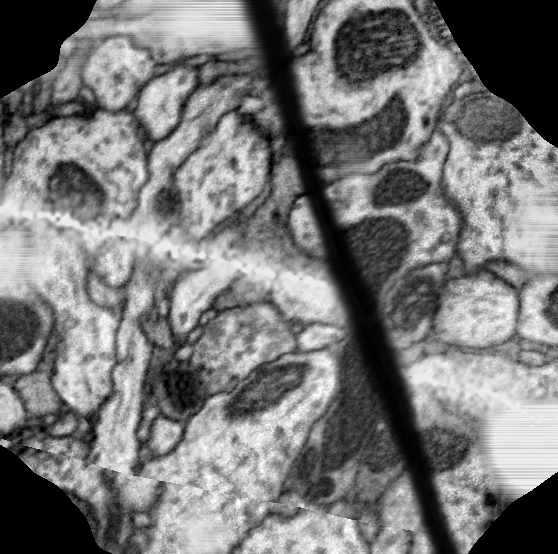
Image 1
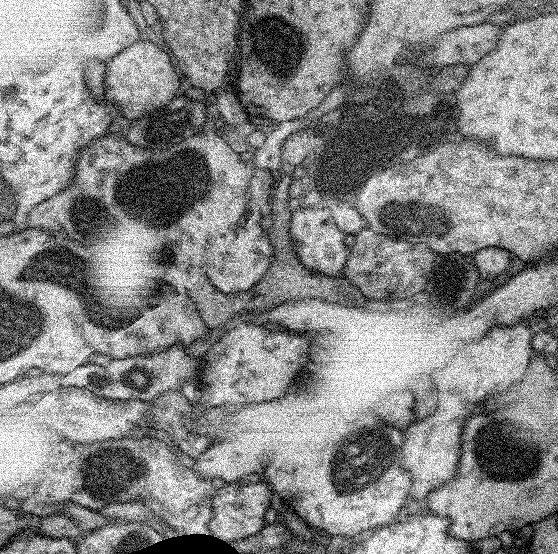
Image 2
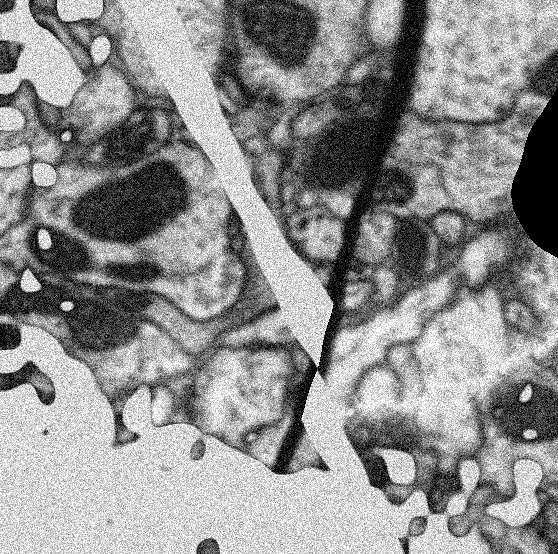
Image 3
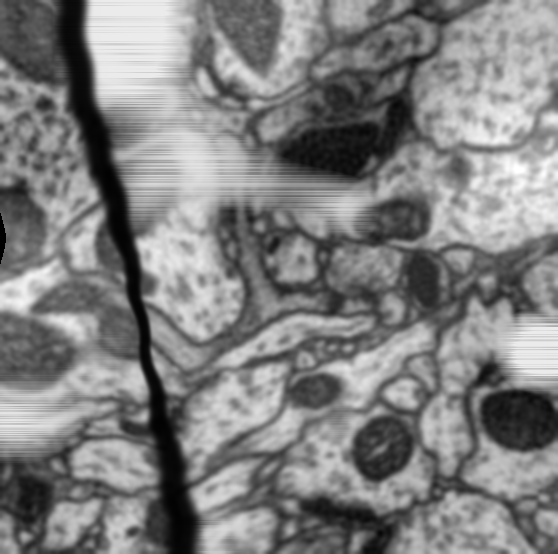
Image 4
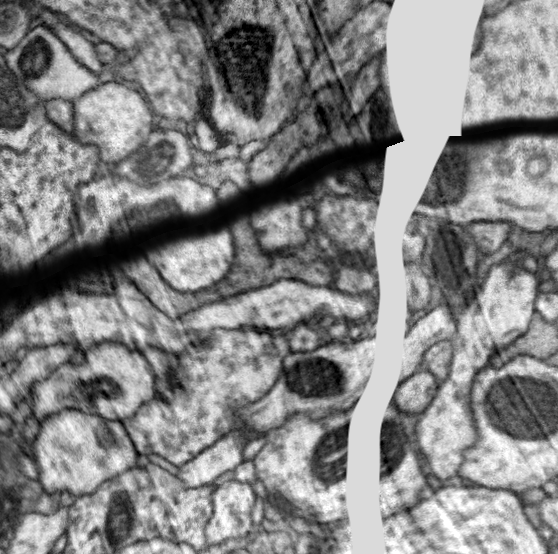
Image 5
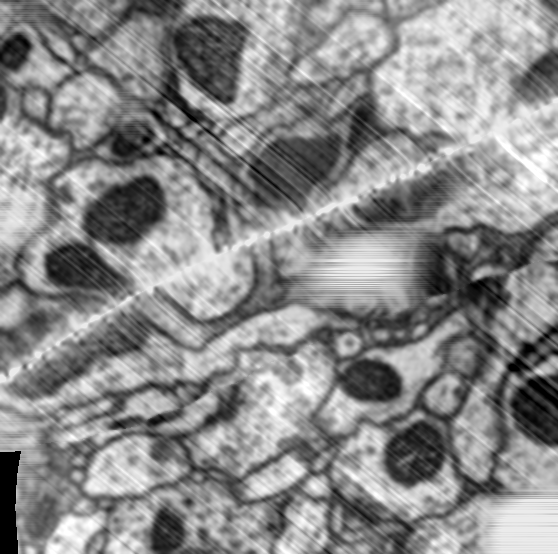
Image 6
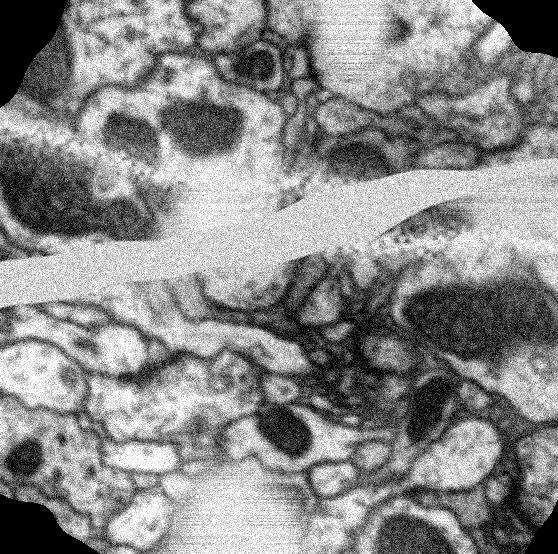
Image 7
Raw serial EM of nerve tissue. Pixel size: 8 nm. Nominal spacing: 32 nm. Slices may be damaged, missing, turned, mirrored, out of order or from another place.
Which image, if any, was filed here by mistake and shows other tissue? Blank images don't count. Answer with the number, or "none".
none

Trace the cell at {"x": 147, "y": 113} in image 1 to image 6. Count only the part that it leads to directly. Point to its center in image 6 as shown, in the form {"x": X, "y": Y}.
{"x": 290, "y": 470}

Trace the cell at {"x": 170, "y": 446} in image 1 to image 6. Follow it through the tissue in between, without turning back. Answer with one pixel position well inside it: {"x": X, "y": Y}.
{"x": 465, "y": 244}

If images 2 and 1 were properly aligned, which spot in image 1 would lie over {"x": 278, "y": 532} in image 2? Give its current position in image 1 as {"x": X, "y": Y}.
{"x": 67, "y": 89}

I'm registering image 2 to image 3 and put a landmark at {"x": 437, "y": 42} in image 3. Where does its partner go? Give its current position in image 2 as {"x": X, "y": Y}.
{"x": 513, "y": 71}

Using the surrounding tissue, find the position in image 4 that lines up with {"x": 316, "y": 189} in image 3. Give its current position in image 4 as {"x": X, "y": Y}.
{"x": 287, "y": 207}

